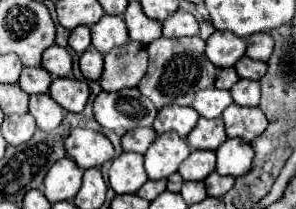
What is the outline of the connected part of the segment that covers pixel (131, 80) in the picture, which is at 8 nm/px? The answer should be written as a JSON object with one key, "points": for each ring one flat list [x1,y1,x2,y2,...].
{"points":[[130,40,126,46,114,48,108,54,104,54,104,74,100,78,100,86,108,92,134,88,146,74,146,68,146,46]]}

